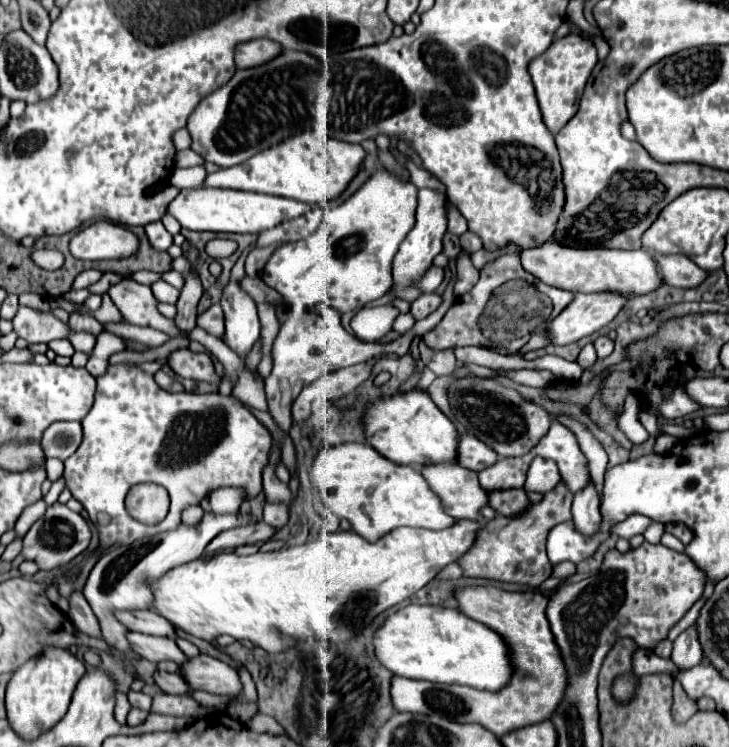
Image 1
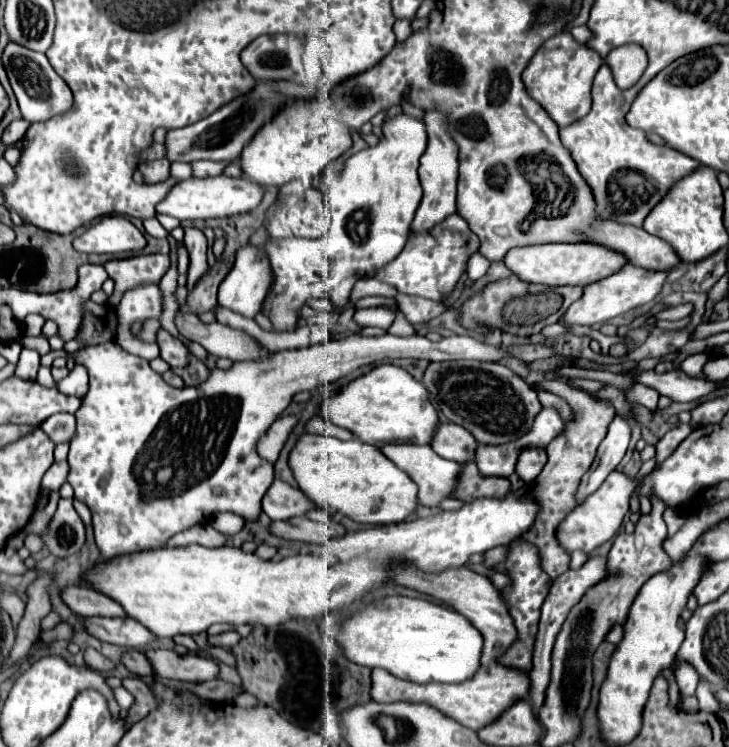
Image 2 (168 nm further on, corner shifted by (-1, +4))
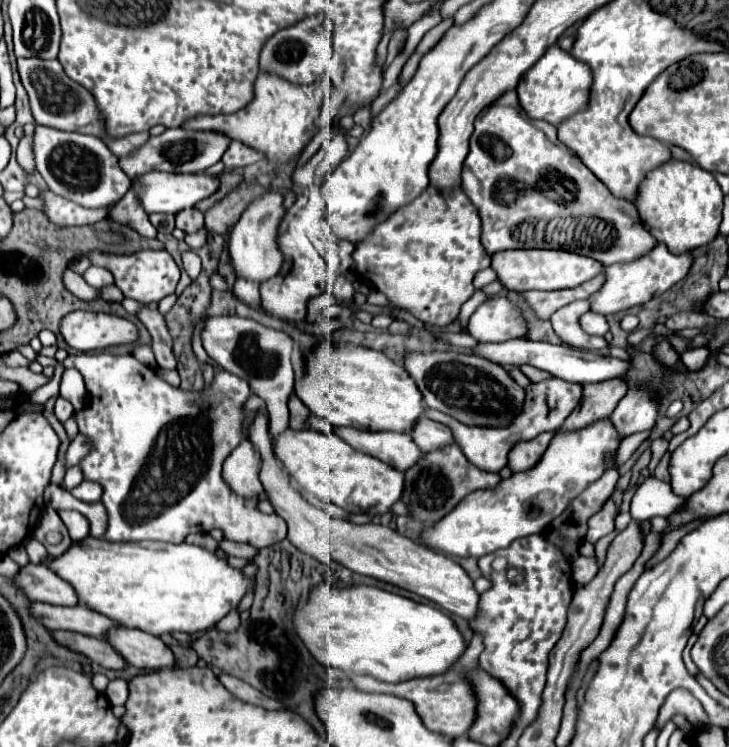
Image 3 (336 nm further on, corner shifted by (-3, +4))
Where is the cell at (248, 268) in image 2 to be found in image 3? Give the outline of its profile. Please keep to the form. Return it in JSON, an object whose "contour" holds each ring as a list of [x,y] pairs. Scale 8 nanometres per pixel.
{"contour":[[[267,192],[261,198],[257,198],[241,216],[241,220],[235,224],[229,236],[229,256],[233,274],[237,278],[245,278],[257,284],[263,284],[265,280],[273,278],[281,268],[281,252],[277,248],[277,224],[283,218],[283,196],[279,192]]]}

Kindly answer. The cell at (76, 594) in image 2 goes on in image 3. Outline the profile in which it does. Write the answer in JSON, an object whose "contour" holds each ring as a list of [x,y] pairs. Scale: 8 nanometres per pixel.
{"contour":[[[27,564],[15,576],[15,582],[35,602],[47,602],[47,604],[57,604],[57,606],[79,604],[79,596],[75,588],[43,564],[39,566]]]}

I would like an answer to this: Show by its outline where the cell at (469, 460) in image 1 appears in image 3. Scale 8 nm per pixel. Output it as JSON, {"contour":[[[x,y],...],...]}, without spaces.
{"contour":[[[427,416],[417,420],[417,428],[413,428],[411,436],[413,436],[413,440],[417,440],[417,444],[423,452],[435,452],[435,450],[443,450],[443,448],[455,444],[453,430]]]}

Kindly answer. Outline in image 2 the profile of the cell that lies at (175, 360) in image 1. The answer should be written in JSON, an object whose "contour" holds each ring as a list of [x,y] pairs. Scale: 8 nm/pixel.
{"contour":[[[159,328],[159,332],[157,332],[157,346],[159,346],[159,350],[161,350],[159,356],[161,356],[171,368],[179,368],[179,366],[183,366],[183,362],[185,362],[185,366],[187,366],[187,362],[189,362],[189,350],[187,350],[187,346],[181,344],[179,338],[171,336],[171,334],[169,334],[167,330],[163,330],[163,328]]]}

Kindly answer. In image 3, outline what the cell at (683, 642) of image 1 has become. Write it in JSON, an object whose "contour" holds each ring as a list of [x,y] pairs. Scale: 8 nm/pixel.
{"contour":[[[677,688],[667,696],[665,704],[661,706],[661,712],[659,712],[659,718],[657,718],[657,726],[663,728],[663,724],[667,720],[671,720],[673,714],[687,716],[687,720],[693,726],[699,726],[699,728],[707,728],[709,726],[709,720],[707,720],[707,714],[705,714],[701,702],[685,688]]]}

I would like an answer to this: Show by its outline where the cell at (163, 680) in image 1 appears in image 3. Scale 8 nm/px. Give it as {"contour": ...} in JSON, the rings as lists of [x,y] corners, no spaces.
{"contour":[[[55,632],[55,638],[69,646],[71,650],[77,650],[85,656],[89,656],[93,662],[109,668],[109,670],[125,670],[129,664],[127,660],[105,640],[97,640],[97,638],[91,638],[91,636],[81,636],[81,634],[75,634],[75,632]]]}

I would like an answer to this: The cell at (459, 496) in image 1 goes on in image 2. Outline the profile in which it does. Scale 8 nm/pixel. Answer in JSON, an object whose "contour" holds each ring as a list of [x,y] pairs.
{"contour":[[[387,444],[387,448],[379,448],[379,450],[387,458],[391,458],[391,462],[397,464],[397,468],[407,472],[411,476],[411,480],[419,486],[421,504],[435,508],[443,498],[447,498],[453,492],[461,466],[457,462],[451,462],[451,460],[437,456],[427,444],[423,444],[423,446],[419,446],[419,444]]]}

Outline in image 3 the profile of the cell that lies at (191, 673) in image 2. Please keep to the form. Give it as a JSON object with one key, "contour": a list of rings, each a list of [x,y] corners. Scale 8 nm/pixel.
{"contour":[[[117,628],[113,636],[109,636],[109,642],[129,660],[131,666],[143,668],[143,670],[163,670],[163,668],[175,668],[177,660],[175,654],[163,640],[157,636],[149,636],[145,632],[137,632],[133,628]]]}

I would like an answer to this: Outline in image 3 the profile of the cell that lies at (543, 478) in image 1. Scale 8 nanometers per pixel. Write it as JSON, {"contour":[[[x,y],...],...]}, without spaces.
{"contour":[[[543,432],[541,436],[537,436],[537,440],[515,444],[513,452],[509,454],[509,464],[507,464],[511,468],[511,472],[531,470],[545,454],[551,438],[553,438],[553,432]]]}

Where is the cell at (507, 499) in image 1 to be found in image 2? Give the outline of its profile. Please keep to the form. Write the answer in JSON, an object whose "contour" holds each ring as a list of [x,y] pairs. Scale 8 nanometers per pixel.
{"contour":[[[475,462],[463,464],[461,472],[463,472],[463,480],[459,480],[459,492],[455,492],[455,498],[461,502],[471,502],[471,500],[483,498],[483,496],[501,498],[511,488],[507,478],[481,476]]]}

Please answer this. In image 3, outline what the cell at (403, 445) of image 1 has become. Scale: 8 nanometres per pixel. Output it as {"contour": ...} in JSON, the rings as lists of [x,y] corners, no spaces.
{"contour":[[[325,342],[307,356],[305,364],[299,366],[297,372],[301,372],[301,376],[295,382],[295,394],[313,414],[325,418],[333,426],[351,426],[369,432],[381,432],[381,430],[409,432],[417,424],[417,420],[425,414],[423,396],[415,380],[409,376],[409,372],[403,366],[389,360],[387,356],[383,356],[381,352],[369,350],[365,346]]]}

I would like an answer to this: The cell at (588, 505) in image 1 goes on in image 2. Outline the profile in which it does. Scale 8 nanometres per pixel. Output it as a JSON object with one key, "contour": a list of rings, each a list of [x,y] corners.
{"contour":[[[615,414],[613,422],[609,424],[609,432],[599,446],[599,452],[597,452],[593,466],[589,468],[589,472],[581,480],[581,486],[579,486],[579,492],[577,492],[579,504],[589,494],[593,494],[603,484],[603,480],[619,466],[619,462],[623,460],[623,456],[627,452],[629,440],[631,440],[629,420],[621,414]]]}

